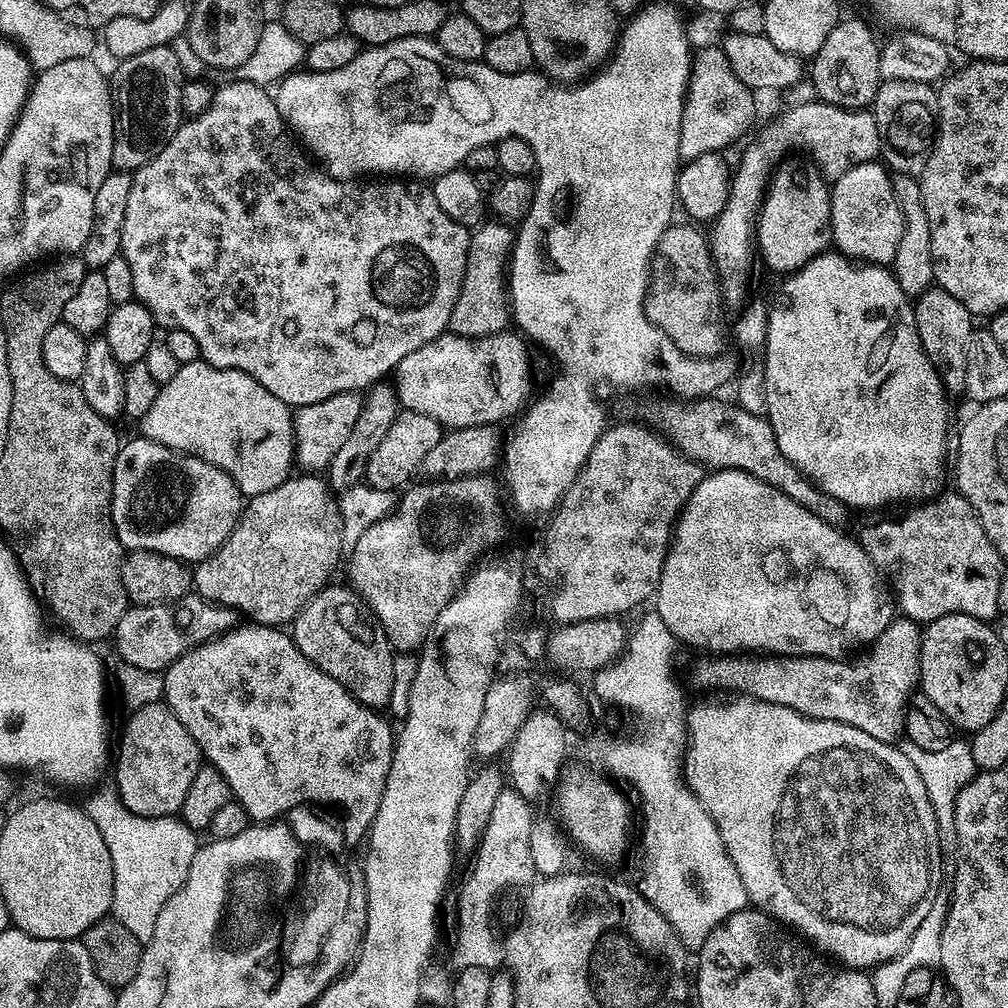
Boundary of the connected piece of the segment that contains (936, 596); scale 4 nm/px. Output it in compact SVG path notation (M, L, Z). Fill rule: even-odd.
M948 491L909 507L912 509L897 520L872 520L862 525L860 545L890 585L899 611L901 608L907 619L925 625L946 614L966 614L995 621L1000 612L998 582L1005 567L1000 551L982 530L968 499L959 491Z

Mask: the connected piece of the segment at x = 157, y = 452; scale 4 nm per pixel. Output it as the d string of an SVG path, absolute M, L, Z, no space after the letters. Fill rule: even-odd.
M137 435L137 440L125 439L121 443L118 450L118 458L114 462L114 478L112 479L112 521L114 522L114 530L120 543L125 549L133 552L157 552L158 554L166 554L174 557L175 560L183 560L185 562L199 562L218 550L218 546L222 546L222 542L226 542L226 538L230 538L230 534L234 530L237 522L240 521L240 514L244 510L246 503L245 497L240 494L240 487L230 479L222 470L218 470L218 466L210 466L210 462L206 462L197 456L190 456L186 452L175 452L173 448L162 446L158 442L149 440L147 436Z

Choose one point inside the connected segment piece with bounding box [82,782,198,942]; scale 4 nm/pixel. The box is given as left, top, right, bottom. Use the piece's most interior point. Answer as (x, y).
(151, 854)

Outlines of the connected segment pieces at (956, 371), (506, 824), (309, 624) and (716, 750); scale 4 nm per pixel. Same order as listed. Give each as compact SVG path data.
M934 286L924 295L917 297L914 307L918 338L930 358L934 370L944 383L945 393L963 393L966 386L966 346L974 331L972 313L966 310L966 306L962 306L962 302L958 302L958 298L954 298L954 294L950 294L939 286Z
M510 786L494 801L494 810L490 810L490 820L478 837L475 845L476 857L472 860L472 869L464 876L460 884L460 893L456 896L456 941L452 944L453 969L466 966L482 966L496 970L505 963L506 948L496 937L492 929L492 907L496 904L496 895L507 888L527 889L537 879L534 858L530 858L530 830L533 825L534 808L523 800Z
M329 583L309 600L290 625L292 641L330 678L342 682L361 704L377 710L387 709L394 690L396 656L376 611L347 583Z
M740 694L735 698L737 700L704 700L687 709L682 780L718 826L720 842L734 862L742 878L742 886L746 886L749 901L759 911L767 912L773 920L795 930L805 941L811 942L821 953L845 968L871 970L878 964L892 960L908 945L908 939L914 930L918 930L918 926L922 926L922 918L930 914L938 900L936 883L940 880L942 855L940 831L934 818L934 808L930 806L930 798L926 794L926 786L918 770L914 770L914 762L910 762L910 758L906 758L906 754L902 754L895 743L887 744L878 738L870 738L866 730L833 720L812 720L786 706L762 702L752 696Z

